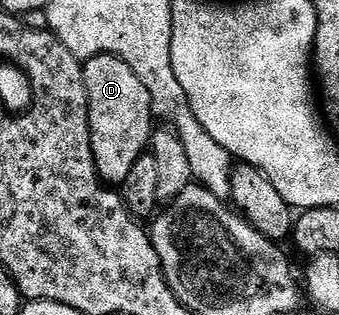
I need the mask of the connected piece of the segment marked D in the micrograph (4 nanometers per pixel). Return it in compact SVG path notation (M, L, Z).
M93 56L82 64L84 90L88 98L90 150L98 179L107 186L121 186L138 159L150 147L156 117L150 95L140 78L115 56Z

